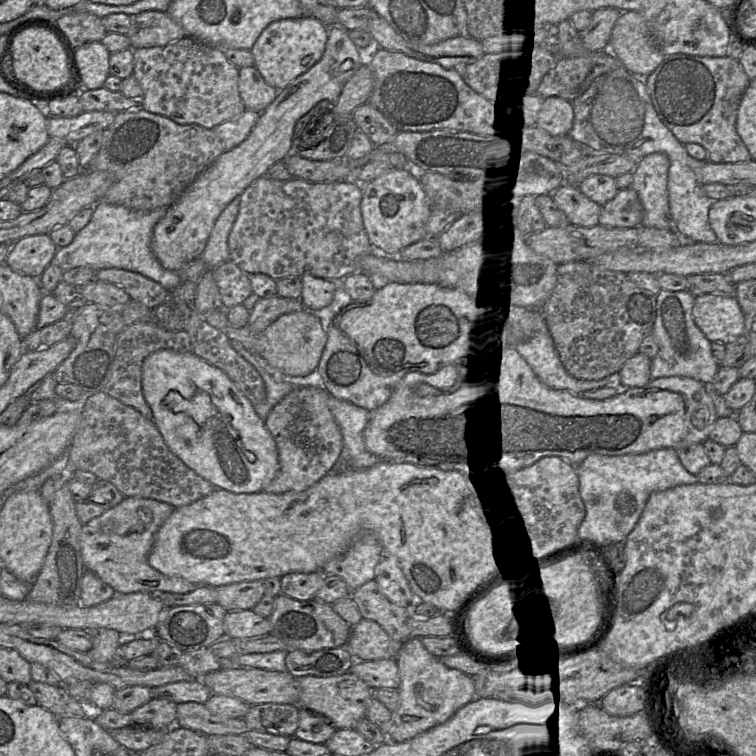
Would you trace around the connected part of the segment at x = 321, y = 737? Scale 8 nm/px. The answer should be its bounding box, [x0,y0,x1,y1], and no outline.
[294,707,336,744]

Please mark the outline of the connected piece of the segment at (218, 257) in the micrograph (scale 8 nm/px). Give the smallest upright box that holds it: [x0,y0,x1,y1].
[200,197,240,269]

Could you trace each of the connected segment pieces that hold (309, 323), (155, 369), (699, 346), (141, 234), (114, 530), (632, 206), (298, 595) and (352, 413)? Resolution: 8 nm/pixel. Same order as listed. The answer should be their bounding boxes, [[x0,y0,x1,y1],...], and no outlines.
[[222,309,327,376],[142,350,278,493],[651,290,720,384],[51,201,182,291],[80,497,204,594],[597,187,643,228],[280,571,323,601],[329,397,382,469]]

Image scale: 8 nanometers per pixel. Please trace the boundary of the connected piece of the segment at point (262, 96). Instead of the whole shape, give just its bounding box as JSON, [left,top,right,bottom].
[238,65,278,112]

